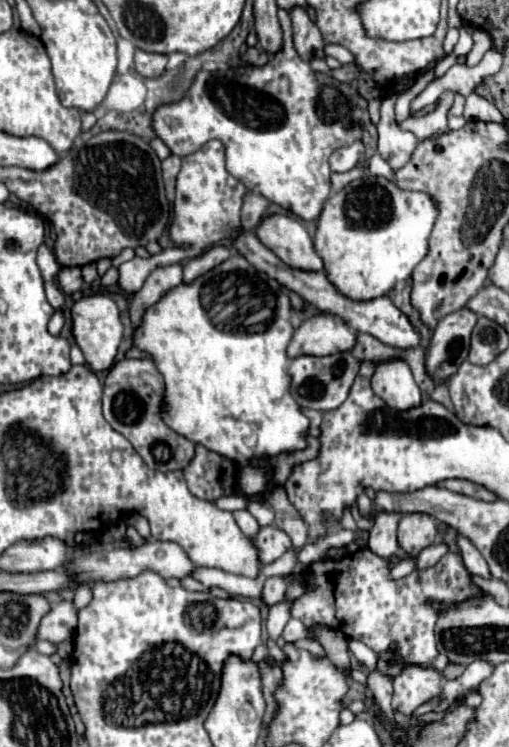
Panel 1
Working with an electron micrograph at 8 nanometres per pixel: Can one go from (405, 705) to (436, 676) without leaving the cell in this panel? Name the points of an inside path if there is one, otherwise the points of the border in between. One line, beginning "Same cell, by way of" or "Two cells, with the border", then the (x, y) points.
Same cell, by way of (423, 691)

